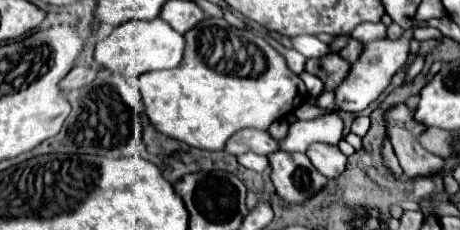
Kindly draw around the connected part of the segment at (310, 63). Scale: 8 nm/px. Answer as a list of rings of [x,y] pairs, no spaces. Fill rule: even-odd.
[[[326,54],[322,58],[306,60],[306,72],[318,76],[324,82],[324,90],[332,92],[338,84],[348,76],[350,64],[342,60],[338,54]]]

